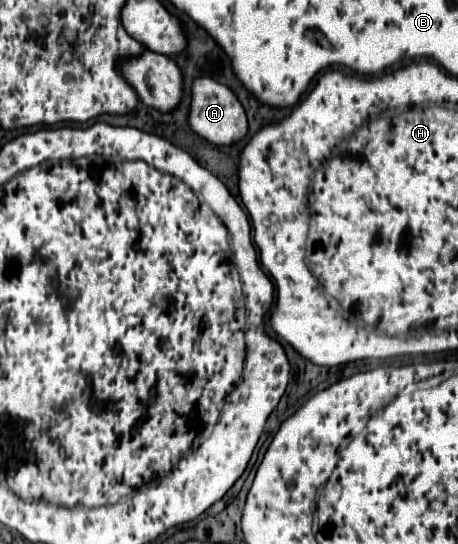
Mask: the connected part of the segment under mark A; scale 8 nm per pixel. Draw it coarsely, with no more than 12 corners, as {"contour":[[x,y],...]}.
{"contour":[[192,85],[188,123],[214,145],[248,131],[246,113],[226,85]]}

